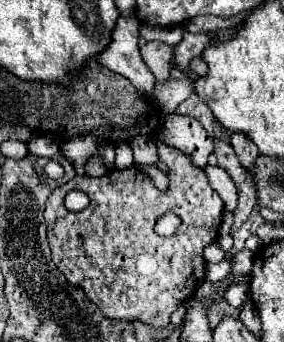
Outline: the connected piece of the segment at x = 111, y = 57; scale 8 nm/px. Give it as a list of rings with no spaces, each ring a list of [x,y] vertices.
[[[122,16],[116,24],[116,30],[112,32],[110,48],[98,56],[98,62],[128,78],[136,90],[140,90],[140,94],[152,96],[156,78],[140,56],[140,26],[142,22],[136,16]]]

